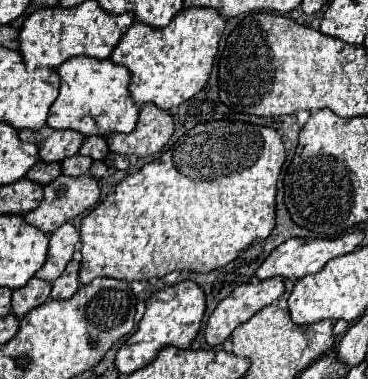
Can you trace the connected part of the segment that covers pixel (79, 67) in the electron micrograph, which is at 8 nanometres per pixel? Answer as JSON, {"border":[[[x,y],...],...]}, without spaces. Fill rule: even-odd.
{"border":[[[69,58],[57,68],[61,76],[61,92],[53,102],[47,118],[47,126],[55,130],[77,130],[85,136],[109,136],[113,132],[131,132],[139,118],[139,108],[135,106],[129,86],[131,74],[125,66],[119,66],[111,60],[97,58]]]}

